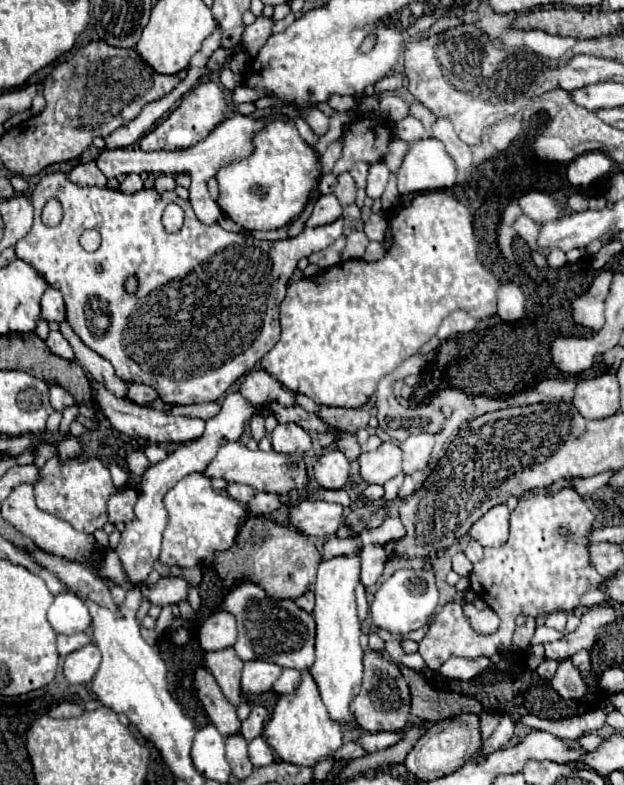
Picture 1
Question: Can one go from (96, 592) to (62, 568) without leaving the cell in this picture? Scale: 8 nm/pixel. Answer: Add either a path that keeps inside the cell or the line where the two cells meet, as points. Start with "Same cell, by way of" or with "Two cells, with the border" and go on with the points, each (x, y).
Same cell, by way of (82, 574)

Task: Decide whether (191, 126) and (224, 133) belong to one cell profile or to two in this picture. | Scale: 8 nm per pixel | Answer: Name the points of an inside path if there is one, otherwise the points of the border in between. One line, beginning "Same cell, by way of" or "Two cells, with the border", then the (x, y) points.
Two cells, with the border (137, 146), (146, 151), (175, 151), (190, 148), (197, 144), (197, 142), (207, 138), (223, 120), (230, 117), (233, 111)

